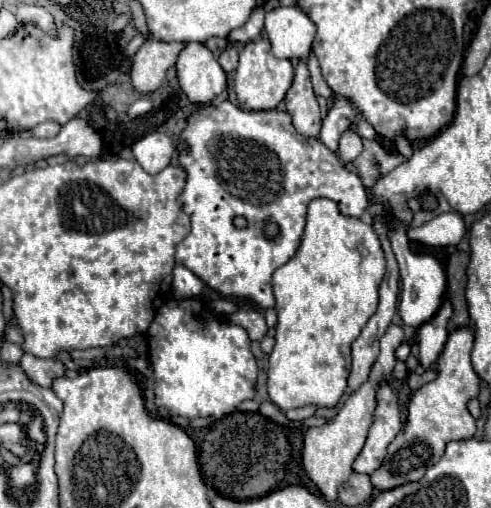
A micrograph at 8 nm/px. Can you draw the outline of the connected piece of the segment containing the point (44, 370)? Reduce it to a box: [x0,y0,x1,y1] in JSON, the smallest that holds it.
[21,353,67,387]

